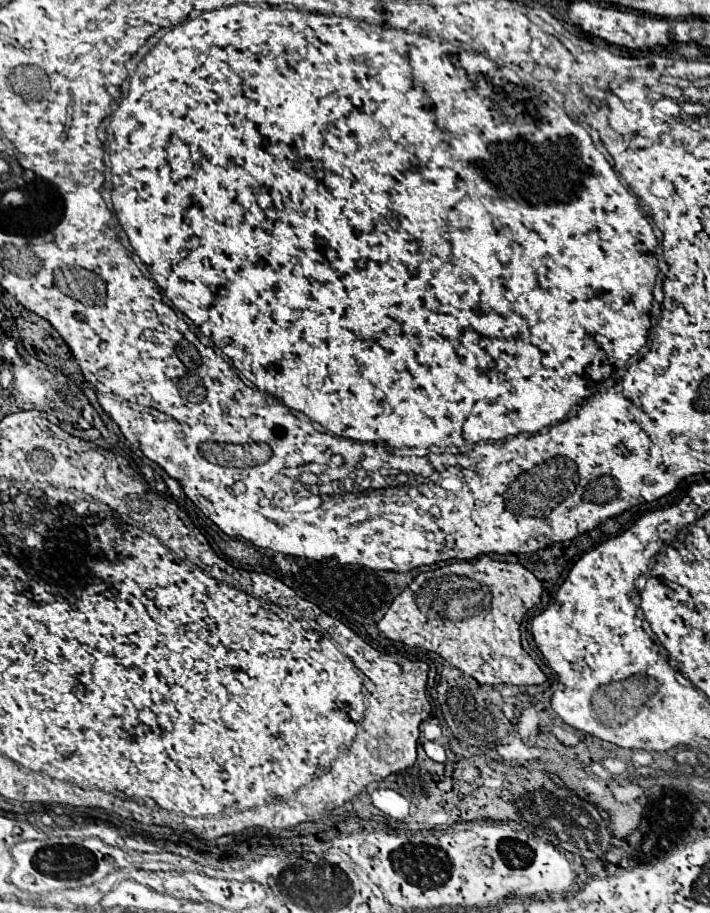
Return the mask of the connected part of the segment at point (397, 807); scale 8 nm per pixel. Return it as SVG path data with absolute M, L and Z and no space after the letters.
M376 789L374 793L370 793L370 799L374 807L378 807L382 813L390 815L396 821L402 821L408 815L410 803L392 789Z

